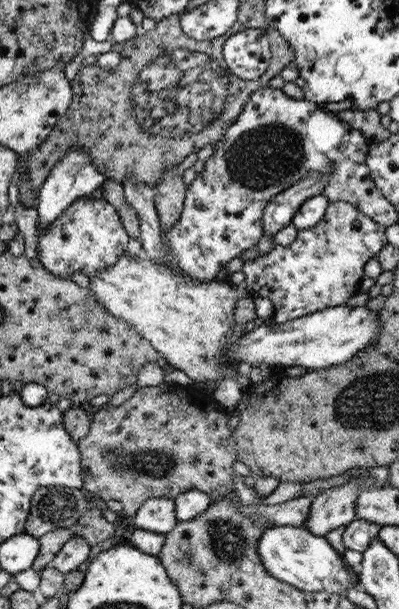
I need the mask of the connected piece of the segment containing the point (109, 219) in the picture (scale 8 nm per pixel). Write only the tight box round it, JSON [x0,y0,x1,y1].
[37,197,129,278]

